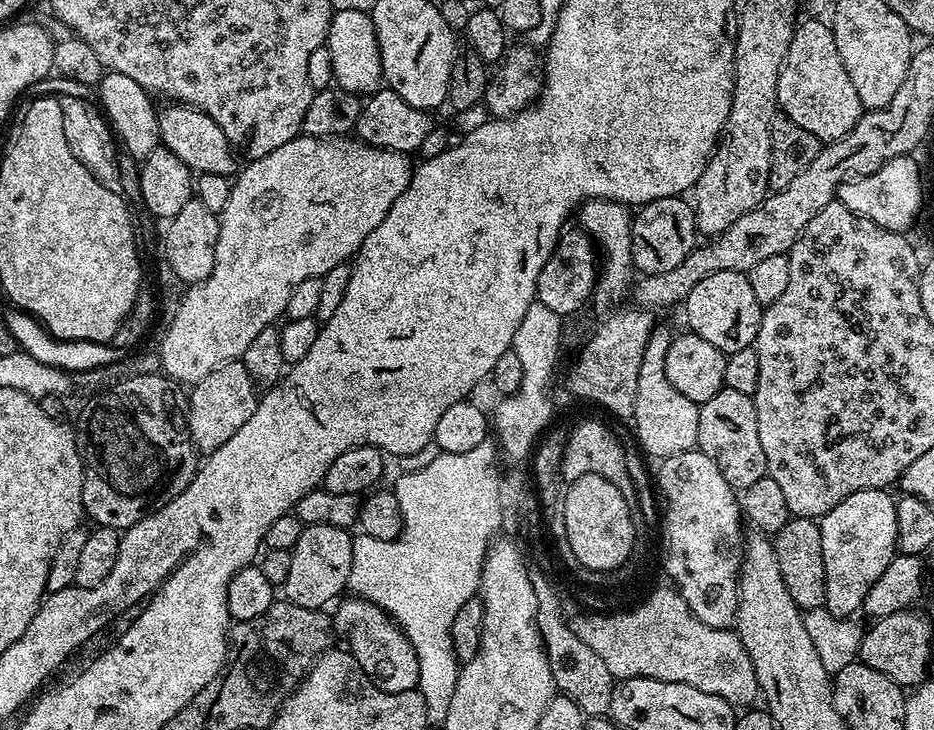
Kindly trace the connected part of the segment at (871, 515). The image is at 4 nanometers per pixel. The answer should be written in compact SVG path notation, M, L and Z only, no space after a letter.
M867 488L842 498L834 510L819 517L822 534L822 562L826 562L826 598L824 607L830 614L841 618L852 618L864 606L870 586L886 566L898 555L898 514L896 500L891 491L882 488Z

